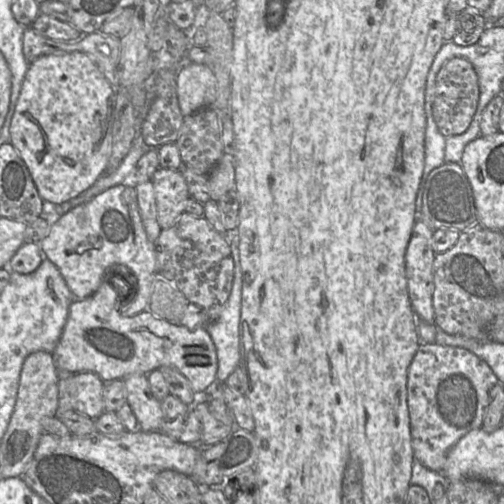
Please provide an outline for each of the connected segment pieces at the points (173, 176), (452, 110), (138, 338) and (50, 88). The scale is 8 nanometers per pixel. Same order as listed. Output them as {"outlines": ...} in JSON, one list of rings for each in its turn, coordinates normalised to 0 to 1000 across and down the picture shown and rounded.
{"outlines":[[[[313,333],[302,351],[312,438],[321,456],[339,452],[367,421],[377,393],[371,363],[357,337]]],[[[905,113],[879,127],[865,153],[859,200],[859,234],[879,270],[919,266],[931,254],[948,214],[950,190],[948,149],[929,117]]],[[[218,548],[179,589],[147,593],[139,603],[135,629],[121,671],[103,700],[111,730],[119,740],[181,738],[206,758],[246,752],[264,742],[288,742],[321,728],[353,734],[377,760],[391,786],[409,780],[431,758],[431,704],[427,685],[407,647],[373,653],[359,643],[339,643],[288,615],[262,629],[246,629],[236,617],[242,591],[218,563]]],[[[161,103],[109,105],[83,111],[58,127],[20,248],[20,280],[50,321],[71,375],[85,399],[119,407],[179,373],[208,341],[222,302],[222,258],[230,177],[216,165],[196,133]]]]}

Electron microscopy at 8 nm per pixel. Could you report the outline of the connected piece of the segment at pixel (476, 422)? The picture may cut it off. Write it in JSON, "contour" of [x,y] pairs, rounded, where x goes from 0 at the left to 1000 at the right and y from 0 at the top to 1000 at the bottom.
{"contour":[[[835,681],[810,728],[808,804],[821,915],[877,938],[887,897],[929,857],[954,849],[974,776],[994,762],[968,722],[917,688]]]}

